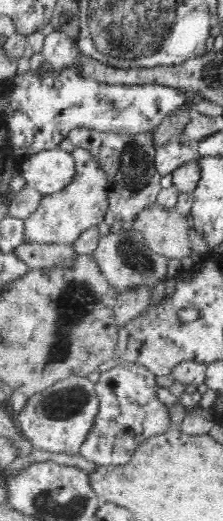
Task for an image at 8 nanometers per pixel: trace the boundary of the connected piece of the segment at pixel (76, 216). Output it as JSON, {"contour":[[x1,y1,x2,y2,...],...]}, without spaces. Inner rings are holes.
{"contour":[[75,147,72,151,77,163,77,174,73,182,61,192,44,195,37,210,24,221,24,242,28,245,67,245,73,246,86,233,99,226,109,212,109,193,104,174,84,148]]}

